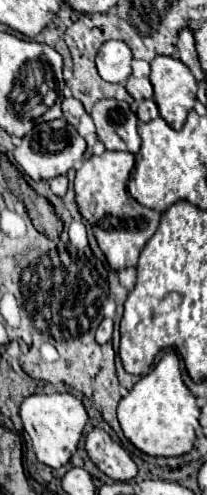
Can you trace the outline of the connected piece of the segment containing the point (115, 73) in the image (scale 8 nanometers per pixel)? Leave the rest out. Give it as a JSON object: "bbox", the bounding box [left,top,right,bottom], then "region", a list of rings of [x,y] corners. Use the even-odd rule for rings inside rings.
{"bbox":[95,40,131,84],"region":[[[121,40],[105,42],[95,58],[99,76],[113,84],[123,84],[131,76],[131,60],[131,48]]]}

